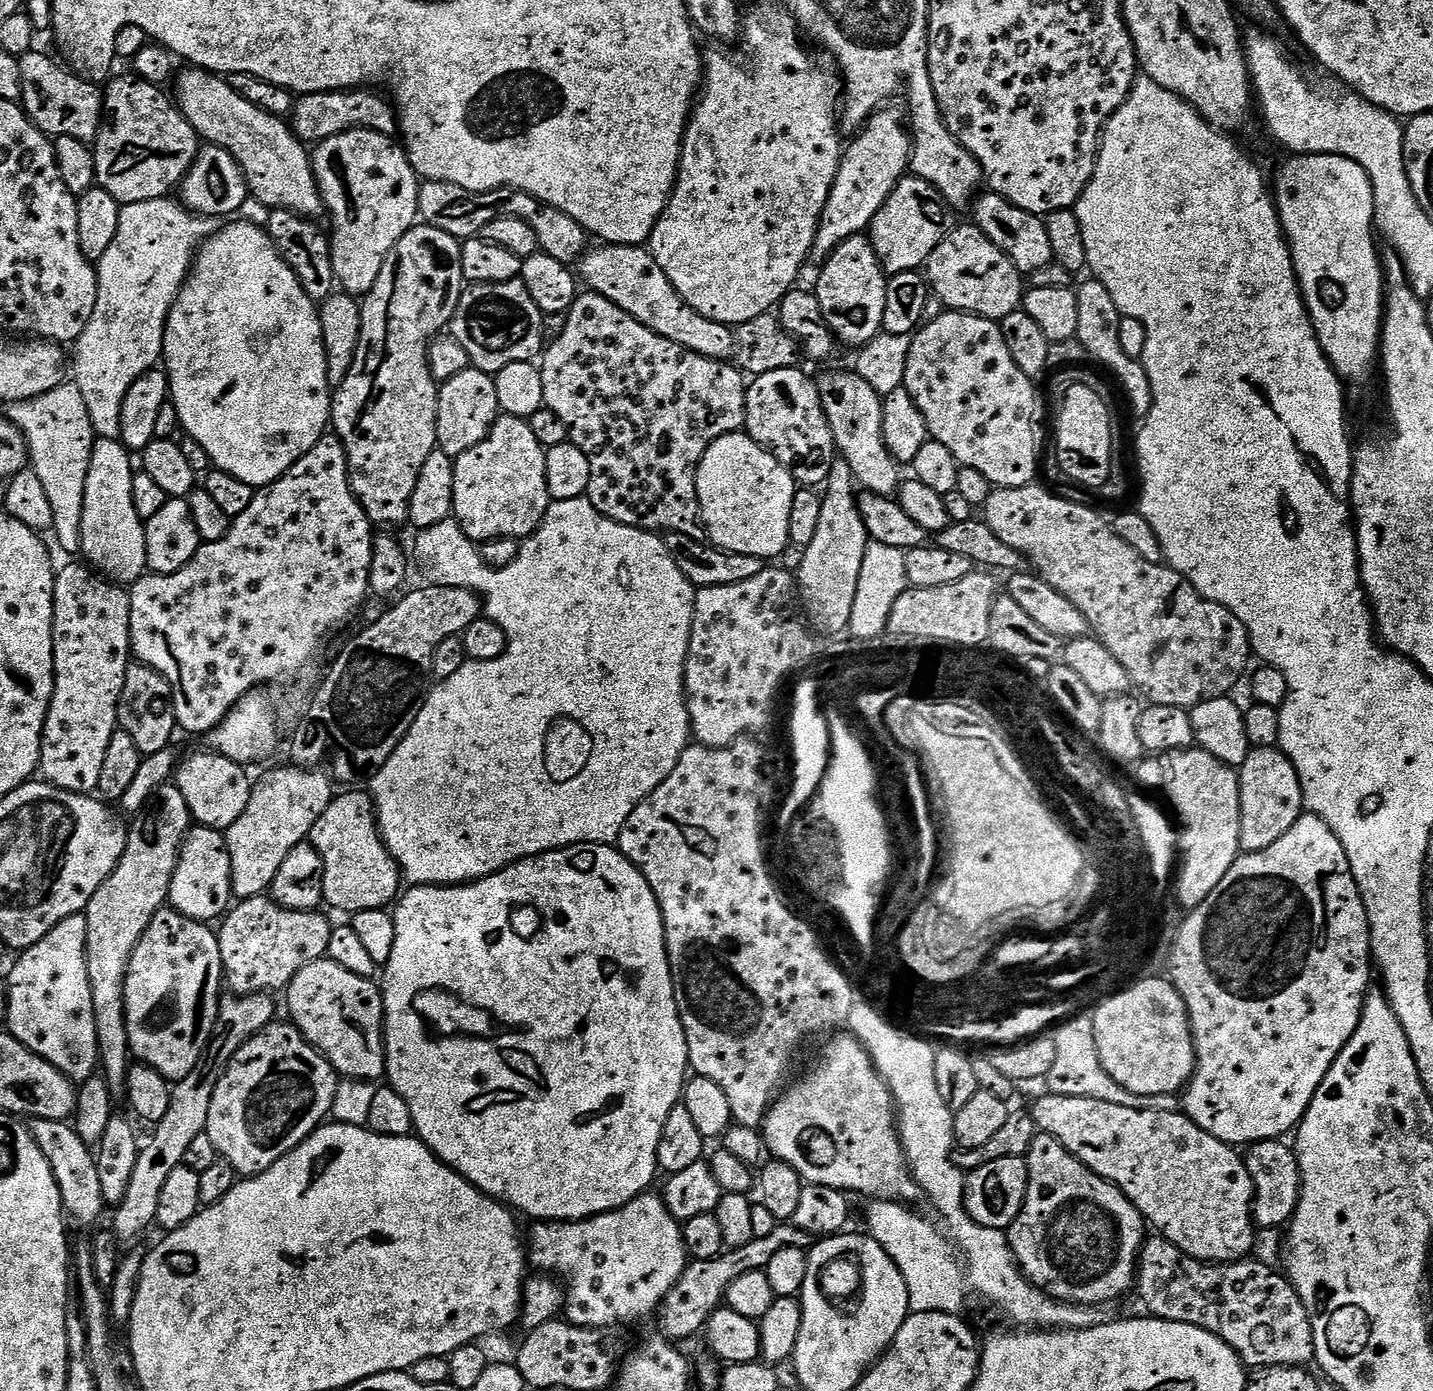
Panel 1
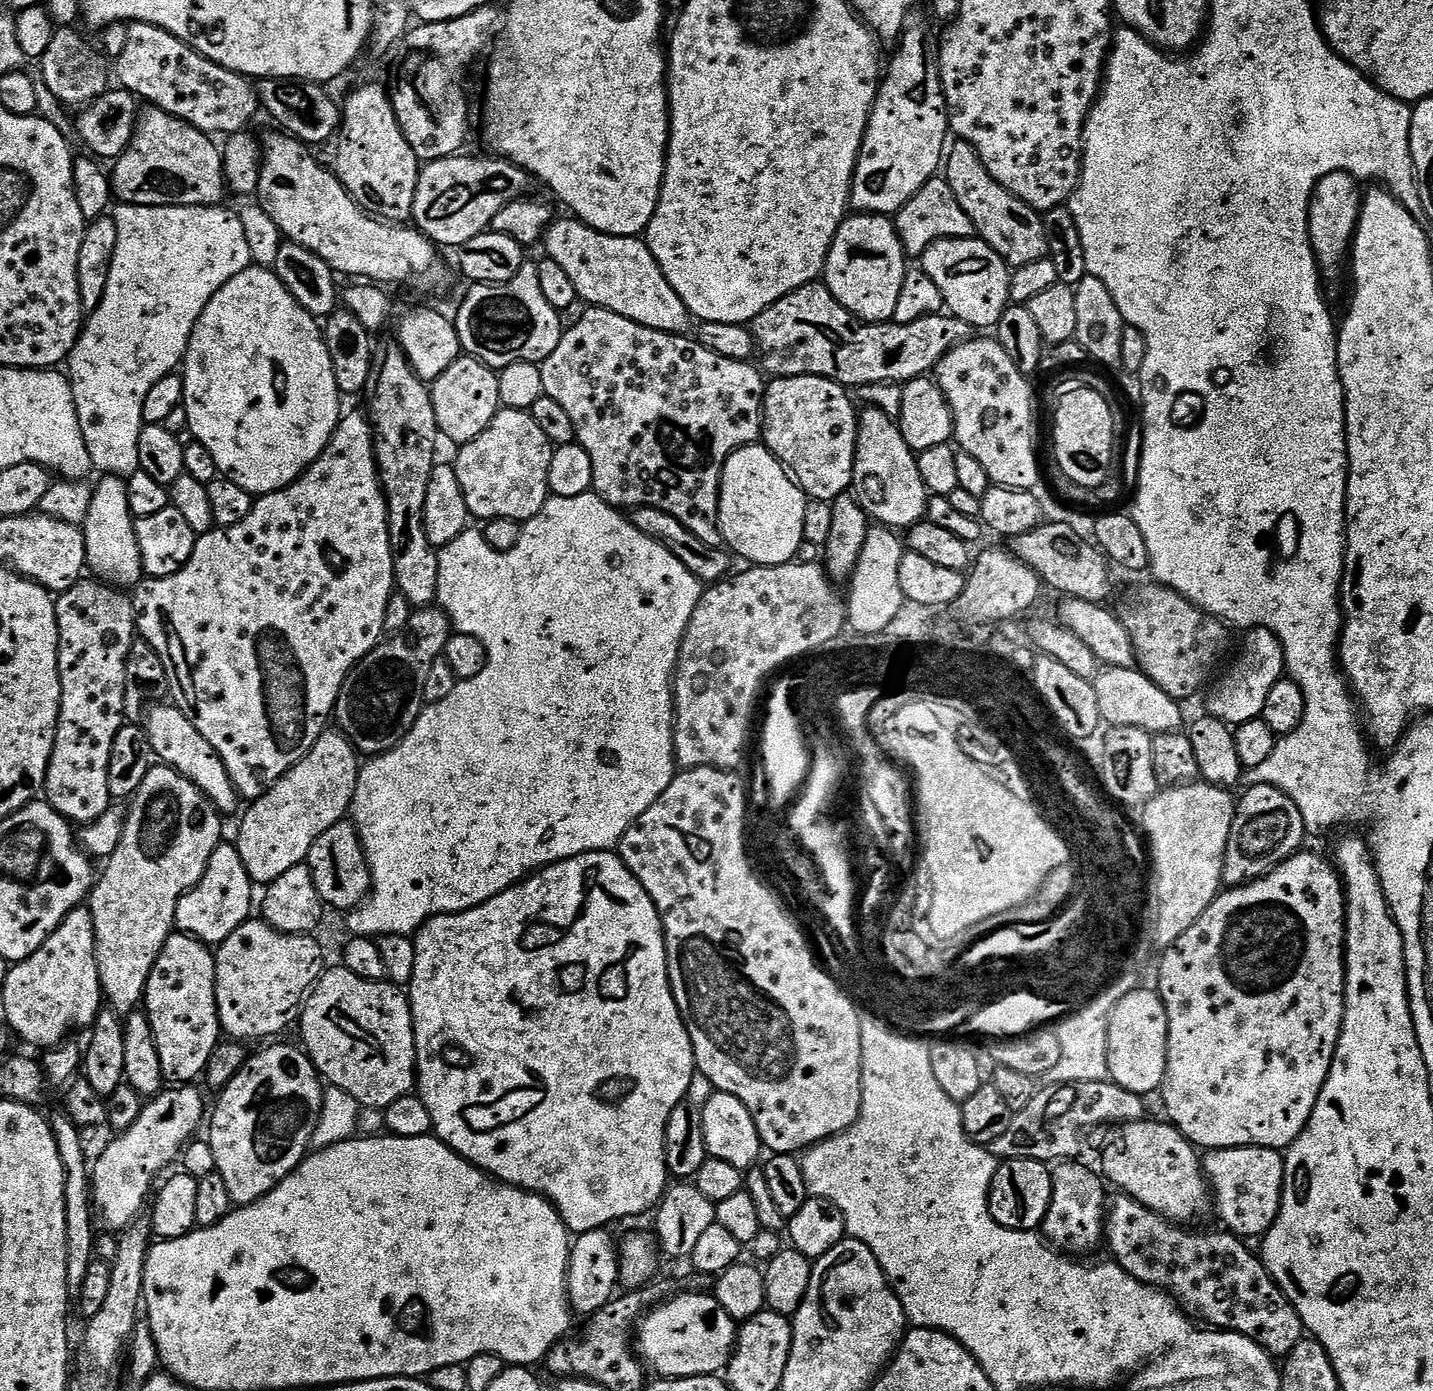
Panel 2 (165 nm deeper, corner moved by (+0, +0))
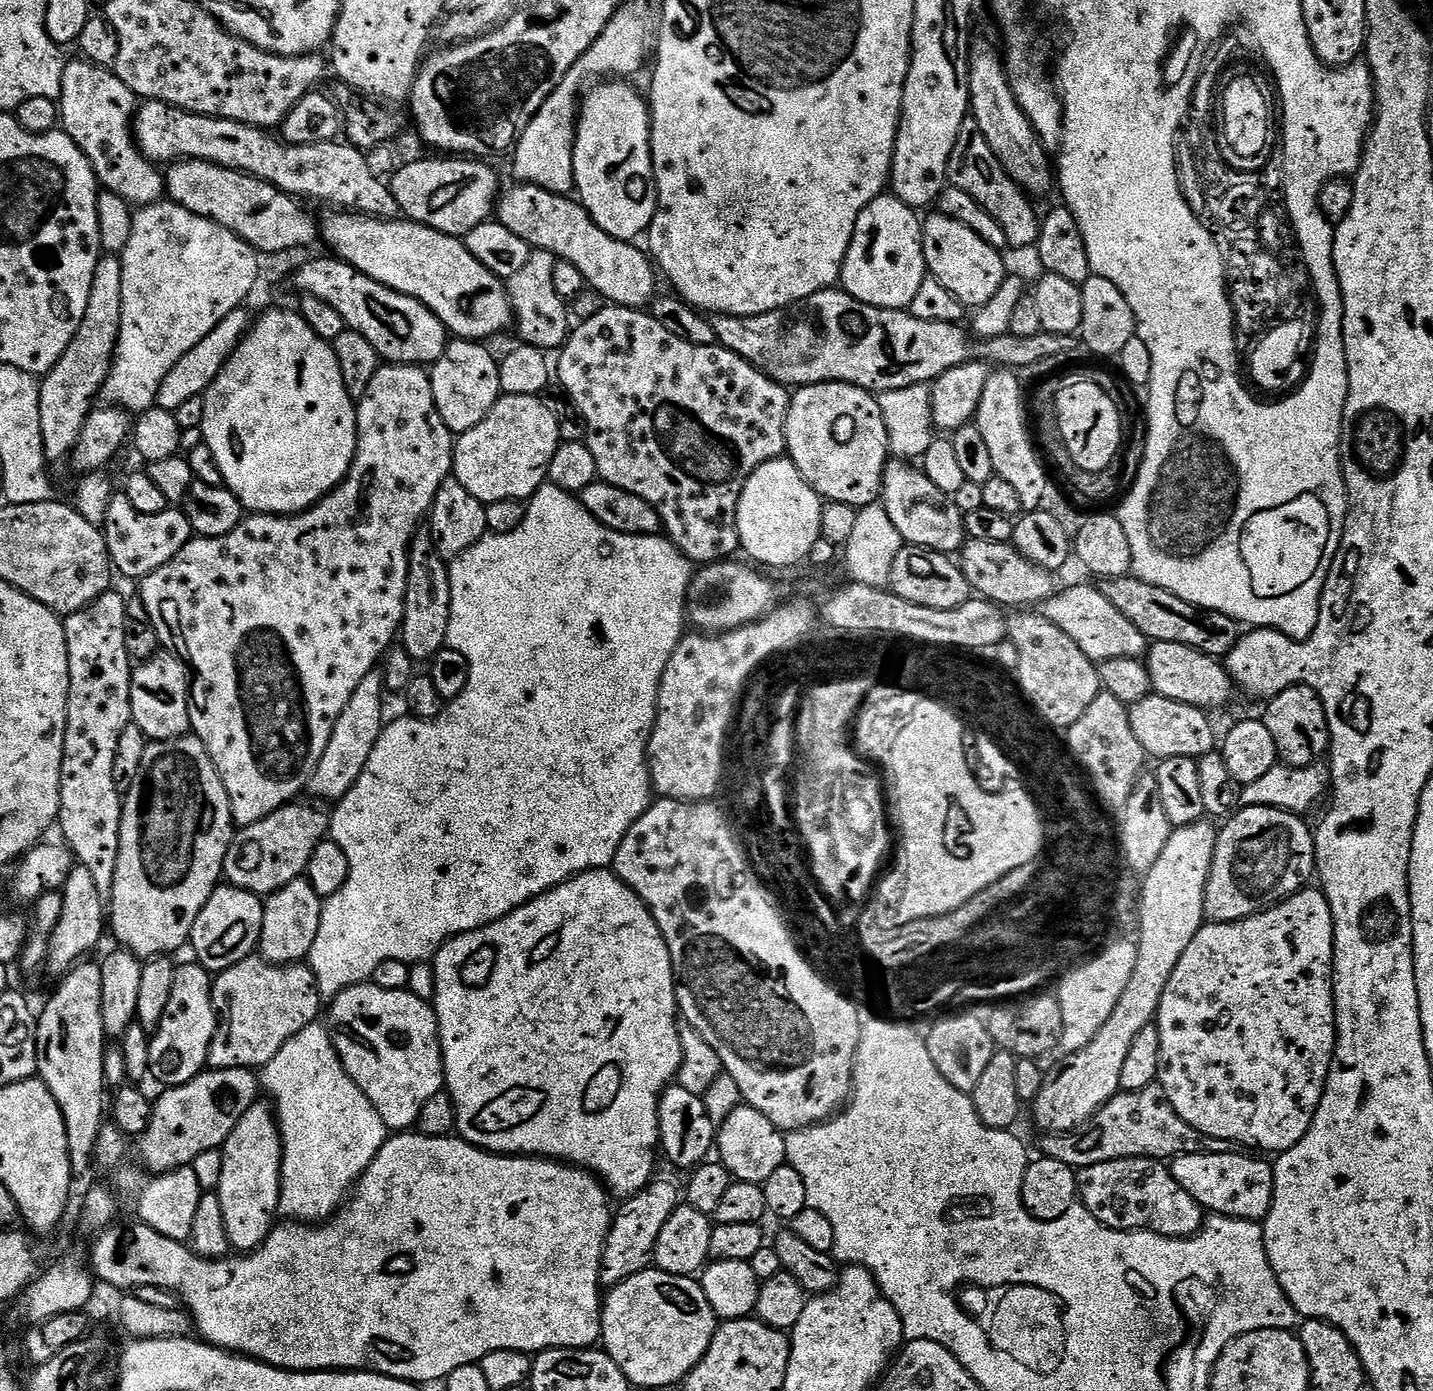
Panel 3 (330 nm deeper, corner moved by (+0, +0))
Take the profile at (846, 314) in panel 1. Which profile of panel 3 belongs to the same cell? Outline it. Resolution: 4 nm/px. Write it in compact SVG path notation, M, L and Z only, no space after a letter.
M881 194L858 214L858 222L854 226L854 238L850 238L850 250L846 250L844 265L840 271L839 283L843 291L850 293L858 302L875 308L899 308L908 310L922 282L929 275L924 261L922 246L922 220L917 209L897 199L891 194Z

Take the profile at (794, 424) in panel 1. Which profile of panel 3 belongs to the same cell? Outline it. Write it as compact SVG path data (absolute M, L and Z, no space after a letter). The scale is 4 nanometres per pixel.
M806 384L791 393L784 427L787 459L794 462L824 502L842 502L857 510L877 503L890 453L880 401L853 384Z

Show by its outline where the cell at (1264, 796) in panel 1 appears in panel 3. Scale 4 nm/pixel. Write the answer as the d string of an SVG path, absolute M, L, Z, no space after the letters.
M1254 806L1253 808L1241 807L1235 814L1227 817L1223 821L1224 829L1221 827L1216 834L1216 849L1214 850L1214 858L1210 866L1210 874L1206 882L1206 894L1204 895L1204 914L1211 923L1214 924L1229 924L1230 922L1238 922L1250 918L1259 912L1267 912L1268 909L1280 904L1286 898L1290 898L1294 893L1300 891L1309 883L1308 880L1313 879L1316 872L1316 842L1314 839L1314 832L1311 827L1307 828L1303 824L1301 817L1294 812L1284 812L1280 808L1267 808L1266 806Z

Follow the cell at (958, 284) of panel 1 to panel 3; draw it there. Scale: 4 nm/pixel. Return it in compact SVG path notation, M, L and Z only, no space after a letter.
M935 214L922 224L924 261L930 276L949 291L965 309L981 308L1002 286L1006 269L1001 253L991 248L974 230L943 214Z

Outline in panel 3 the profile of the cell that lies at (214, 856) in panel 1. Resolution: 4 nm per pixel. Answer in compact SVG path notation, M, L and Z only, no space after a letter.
M221 883L210 894L206 906L194 918L190 949L195 963L202 965L207 972L219 974L230 966L238 966L248 956L257 951L262 934L262 914L264 900L252 892L234 888L231 884Z

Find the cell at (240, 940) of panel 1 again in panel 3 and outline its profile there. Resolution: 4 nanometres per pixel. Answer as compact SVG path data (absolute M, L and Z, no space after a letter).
M253 954L248 956L238 966L230 966L219 973L212 982L212 1005L216 1011L216 1033L208 1051L208 1064L213 1069L218 1068L251 1068L263 1069L264 1065L290 1042L306 1026L317 1023L322 1012L322 997L312 969L299 964L270 964L263 956Z

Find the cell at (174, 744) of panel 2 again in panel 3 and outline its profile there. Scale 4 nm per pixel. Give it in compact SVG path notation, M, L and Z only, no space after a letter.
M157 654L150 660L143 661L132 673L132 723L144 731L149 741L176 740L189 735L192 719L188 713L190 703L190 672L183 660L175 654Z

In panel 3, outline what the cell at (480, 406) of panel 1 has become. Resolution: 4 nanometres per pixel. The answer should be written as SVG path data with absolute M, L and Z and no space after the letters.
M456 338L449 343L442 358L431 365L432 397L442 422L446 422L453 434L474 430L500 401L500 366L497 357L492 357L484 348L487 347L483 343Z

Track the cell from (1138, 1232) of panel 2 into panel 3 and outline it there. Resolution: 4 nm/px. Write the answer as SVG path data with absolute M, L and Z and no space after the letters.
M1118 1158L1114 1162L1098 1162L1098 1166L1086 1166L1076 1173L1076 1190L1079 1203L1091 1216L1098 1218L1107 1228L1119 1232L1157 1232L1170 1238L1195 1236L1204 1226L1205 1209L1201 1208L1174 1178L1167 1163L1150 1158Z

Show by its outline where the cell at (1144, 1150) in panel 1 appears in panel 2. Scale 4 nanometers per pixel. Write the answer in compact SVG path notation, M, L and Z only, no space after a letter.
M1145 1118L1109 1127L1107 1132L1104 1149L1100 1152L1100 1164L1104 1167L1103 1175L1111 1187L1113 1184L1123 1195L1142 1202L1142 1206L1181 1226L1191 1225L1193 1223L1191 1220L1210 1212L1210 1189L1208 1179L1204 1176L1201 1153L1171 1122L1165 1122L1160 1118Z

